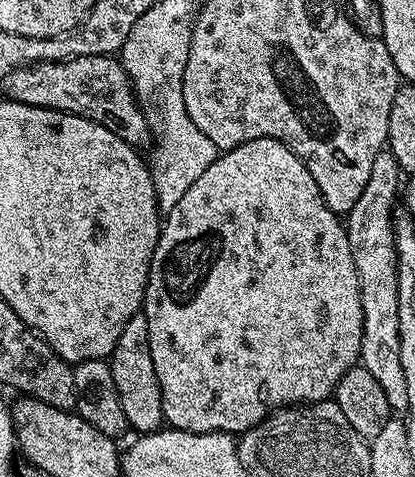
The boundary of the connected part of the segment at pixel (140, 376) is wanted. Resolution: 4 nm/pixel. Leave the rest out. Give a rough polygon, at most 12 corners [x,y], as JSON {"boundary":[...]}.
{"boundary":[[148,319],[124,323],[108,358],[135,434],[163,428]]}

